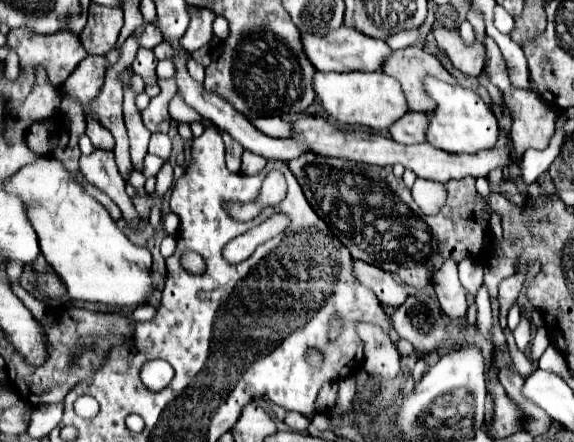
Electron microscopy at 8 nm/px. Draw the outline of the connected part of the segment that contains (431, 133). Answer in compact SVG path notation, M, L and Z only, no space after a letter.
M427 76L423 80L425 92L429 98L435 100L437 108L429 112L429 128L427 128L427 142L435 148L441 148L445 152L479 152L493 148L499 136L499 124L491 108L473 92L463 86L451 86L447 82L441 82L433 76Z

